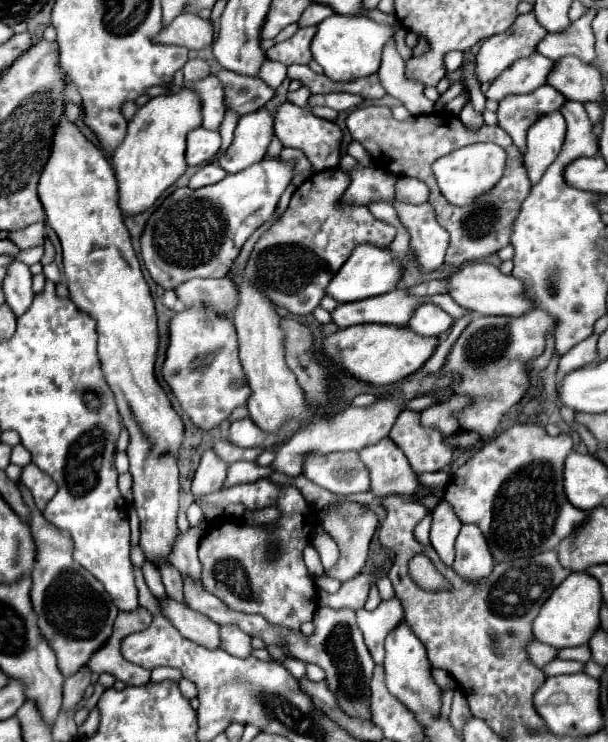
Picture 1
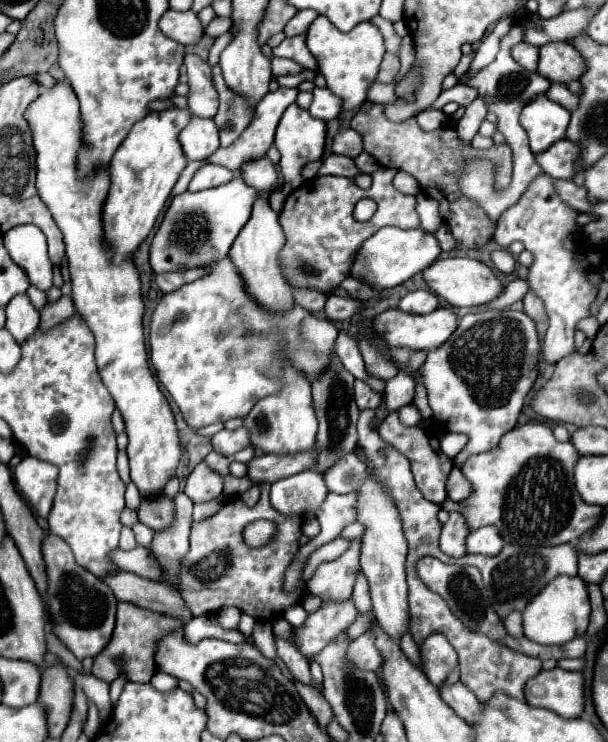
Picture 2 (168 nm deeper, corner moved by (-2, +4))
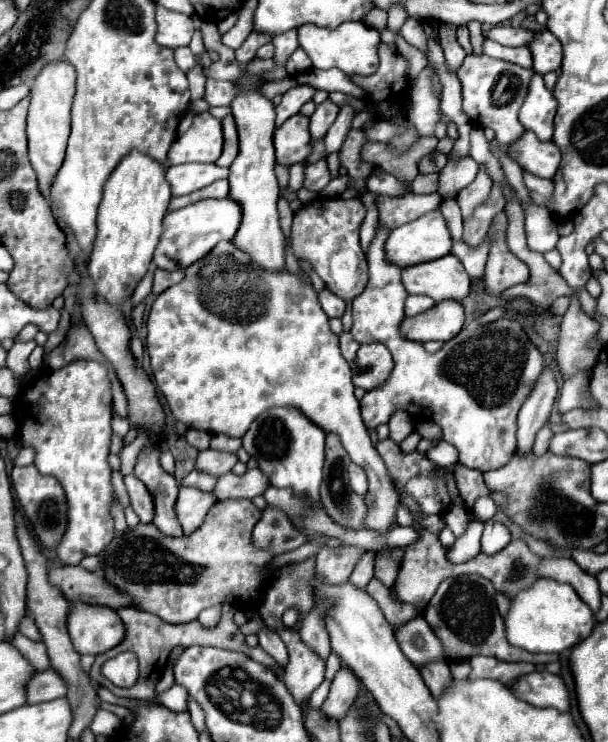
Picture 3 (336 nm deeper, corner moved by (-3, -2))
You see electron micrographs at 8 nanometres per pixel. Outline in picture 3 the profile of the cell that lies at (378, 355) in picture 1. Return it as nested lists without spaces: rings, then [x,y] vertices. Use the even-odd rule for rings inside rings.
[[[439,302],[433,310],[417,314],[417,318],[405,318],[401,322],[401,334],[415,342],[455,338],[465,322],[465,310],[461,302]]]

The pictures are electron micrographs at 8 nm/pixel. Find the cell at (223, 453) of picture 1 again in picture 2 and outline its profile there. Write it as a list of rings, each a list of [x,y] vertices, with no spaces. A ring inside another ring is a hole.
[[[210,452],[210,454],[206,456],[206,464],[208,464],[212,470],[216,470],[218,474],[222,474],[222,476],[228,474],[230,462],[232,462],[232,460],[228,460],[226,456],[220,456],[220,452]]]

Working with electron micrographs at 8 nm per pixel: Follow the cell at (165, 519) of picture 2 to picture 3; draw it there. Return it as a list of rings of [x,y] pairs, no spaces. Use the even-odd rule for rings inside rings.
[[[125,476],[125,486],[131,498],[131,508],[143,524],[149,524],[153,520],[153,498],[149,496],[149,490],[135,476]]]

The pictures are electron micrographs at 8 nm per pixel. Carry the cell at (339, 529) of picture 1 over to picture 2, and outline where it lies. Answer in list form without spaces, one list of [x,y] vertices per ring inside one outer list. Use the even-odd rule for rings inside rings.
[[[360,538],[350,540],[348,550],[334,562],[324,562],[318,566],[314,576],[308,580],[306,588],[310,594],[328,600],[346,600],[352,596],[356,576],[360,574]]]

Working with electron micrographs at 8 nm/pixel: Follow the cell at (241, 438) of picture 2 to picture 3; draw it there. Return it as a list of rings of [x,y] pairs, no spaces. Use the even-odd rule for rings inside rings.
[[[201,450],[199,452],[199,458],[195,462],[195,468],[199,472],[207,472],[207,474],[213,474],[213,476],[221,476],[221,474],[227,474],[231,472],[231,468],[235,466],[237,462],[237,456],[235,454],[229,454],[229,452],[217,452],[217,450]]]

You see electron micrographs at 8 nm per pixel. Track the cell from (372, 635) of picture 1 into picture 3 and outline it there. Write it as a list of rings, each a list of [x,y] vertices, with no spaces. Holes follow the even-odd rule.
[[[349,668],[339,670],[331,684],[327,700],[321,706],[321,714],[327,720],[341,720],[347,714],[349,706],[353,706],[353,702],[357,700],[357,692],[359,692],[357,676],[351,674]]]

